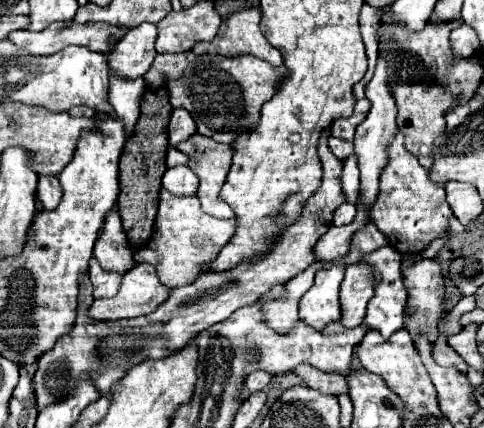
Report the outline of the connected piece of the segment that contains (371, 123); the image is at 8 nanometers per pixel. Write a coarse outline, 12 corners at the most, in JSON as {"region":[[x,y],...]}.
{"region":[[388,49],[366,85],[372,107],[356,127],[360,199],[372,205],[396,133]]}

